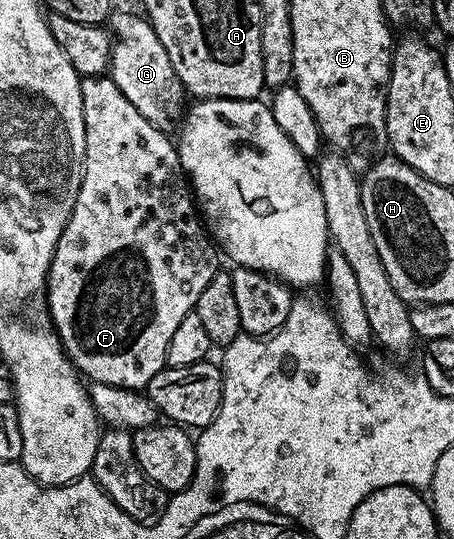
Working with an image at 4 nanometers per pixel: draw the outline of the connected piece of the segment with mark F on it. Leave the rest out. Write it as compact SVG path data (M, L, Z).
M108 75L87 76L81 82L81 97L83 98L83 122L85 123L85 173L81 175L79 194L75 198L75 206L67 226L57 243L57 249L49 267L47 281L47 297L49 296L49 316L51 327L61 340L73 367L82 377L88 378L95 384L110 384L120 388L148 389L151 378L159 374L166 367L167 346L171 342L171 334L183 322L188 312L194 311L199 302L199 294L207 290L207 282L219 270L217 256L219 248L211 239L202 217L199 215L198 205L191 191L191 185L181 170L181 159L177 153L176 143L166 133L160 132L151 122L147 122L139 110L124 97L119 86Z

